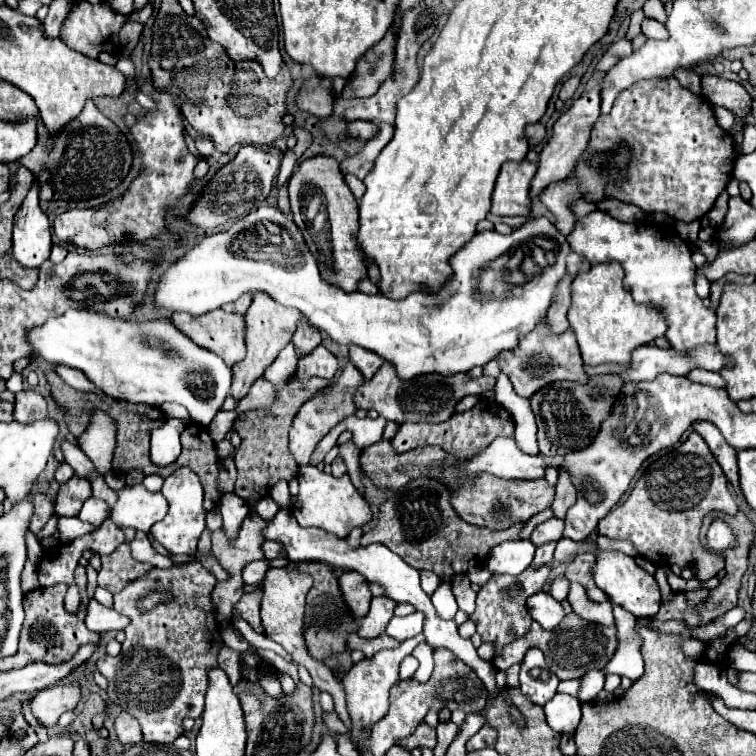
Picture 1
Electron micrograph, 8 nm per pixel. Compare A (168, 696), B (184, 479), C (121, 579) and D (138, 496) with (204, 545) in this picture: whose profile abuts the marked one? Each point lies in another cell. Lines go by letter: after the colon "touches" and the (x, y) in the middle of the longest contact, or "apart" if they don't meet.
A: touches (208, 568)
B: touches (199, 540)
C: apart
D: apart

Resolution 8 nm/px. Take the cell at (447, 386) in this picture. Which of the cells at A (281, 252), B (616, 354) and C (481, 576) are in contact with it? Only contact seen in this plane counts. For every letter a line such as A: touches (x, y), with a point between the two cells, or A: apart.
A: touches (421, 374)
B: apart
C: apart

